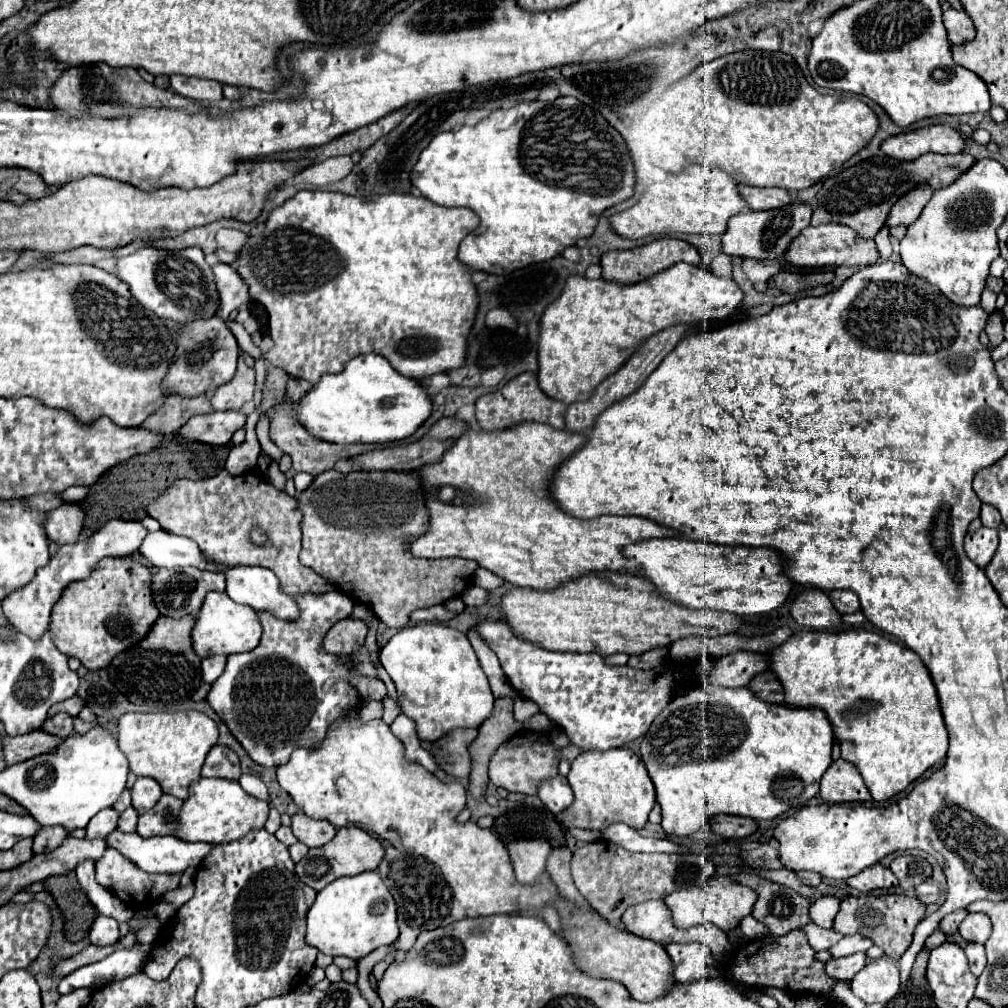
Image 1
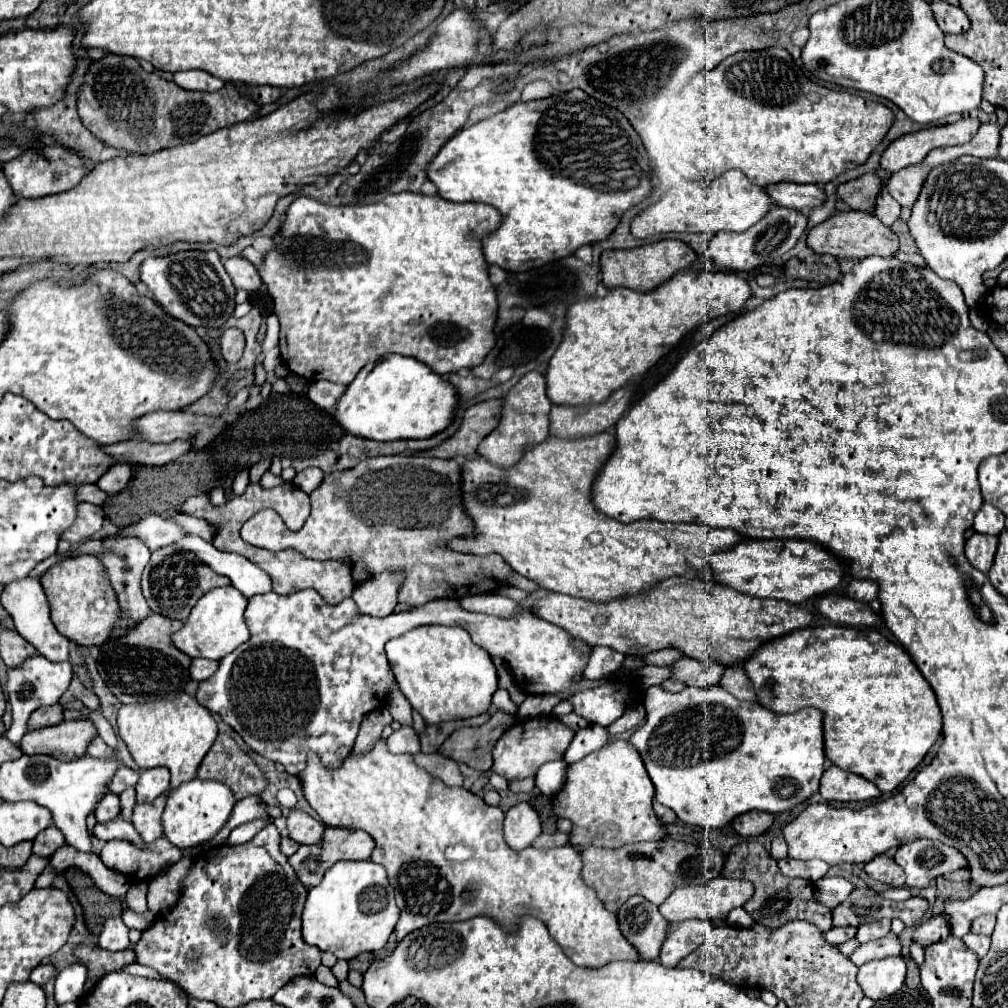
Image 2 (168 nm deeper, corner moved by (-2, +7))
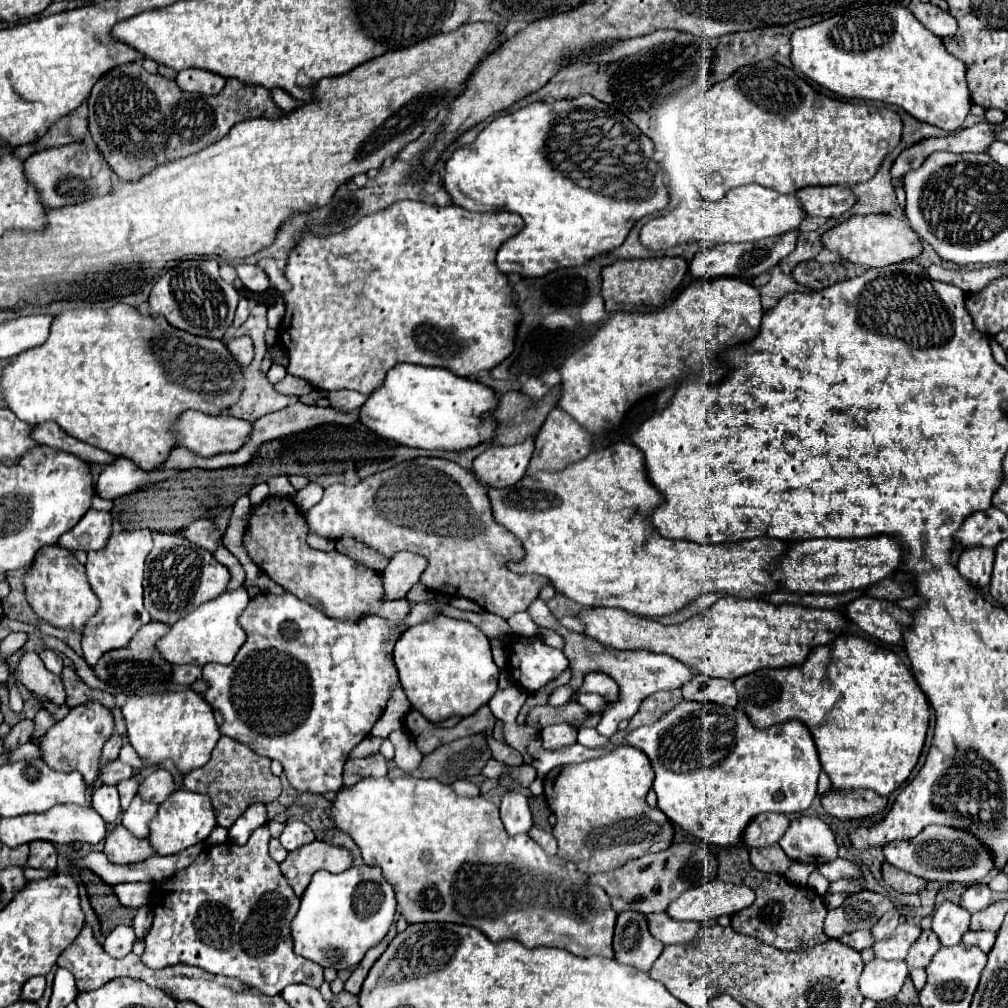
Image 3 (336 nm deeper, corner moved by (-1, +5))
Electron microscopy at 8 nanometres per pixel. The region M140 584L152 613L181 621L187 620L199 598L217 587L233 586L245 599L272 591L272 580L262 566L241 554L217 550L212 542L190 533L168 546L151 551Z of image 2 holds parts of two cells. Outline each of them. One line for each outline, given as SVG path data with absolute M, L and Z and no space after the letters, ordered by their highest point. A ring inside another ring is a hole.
M190 533L184 534L182 538L179 538L178 541L171 544L178 549L192 552L193 558L202 562L203 565L209 566L216 574L227 576L230 581L230 586L239 590L245 599L250 599L252 596L266 594L266 592L272 591L272 580L269 574L265 573L262 566L251 562L251 560L244 558L241 554L217 550L212 542L207 542L207 540L201 538L201 536Z
M170 544L151 551L140 584L142 594L152 613L185 621L199 598L214 588L229 586L230 581L227 576L216 574L209 566L193 558L192 552L178 549Z

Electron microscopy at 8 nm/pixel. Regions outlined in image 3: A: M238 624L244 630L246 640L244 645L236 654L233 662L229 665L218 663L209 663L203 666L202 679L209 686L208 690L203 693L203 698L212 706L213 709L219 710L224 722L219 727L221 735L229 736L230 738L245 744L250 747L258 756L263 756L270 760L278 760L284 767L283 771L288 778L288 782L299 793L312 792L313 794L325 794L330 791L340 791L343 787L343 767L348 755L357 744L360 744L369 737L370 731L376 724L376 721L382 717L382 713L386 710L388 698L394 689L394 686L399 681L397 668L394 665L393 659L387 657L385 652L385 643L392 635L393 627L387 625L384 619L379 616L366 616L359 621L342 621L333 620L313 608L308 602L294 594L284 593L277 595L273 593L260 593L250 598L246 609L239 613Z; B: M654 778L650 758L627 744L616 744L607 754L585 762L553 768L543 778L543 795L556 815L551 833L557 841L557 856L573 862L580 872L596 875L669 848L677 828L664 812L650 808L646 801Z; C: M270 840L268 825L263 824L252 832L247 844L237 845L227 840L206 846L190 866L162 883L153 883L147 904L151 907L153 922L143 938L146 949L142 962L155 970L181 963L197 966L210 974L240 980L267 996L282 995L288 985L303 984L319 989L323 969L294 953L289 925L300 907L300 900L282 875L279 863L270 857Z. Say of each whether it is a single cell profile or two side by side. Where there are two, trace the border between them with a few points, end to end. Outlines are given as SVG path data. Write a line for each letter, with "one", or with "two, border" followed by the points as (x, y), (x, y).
A: one
B: one
C: one

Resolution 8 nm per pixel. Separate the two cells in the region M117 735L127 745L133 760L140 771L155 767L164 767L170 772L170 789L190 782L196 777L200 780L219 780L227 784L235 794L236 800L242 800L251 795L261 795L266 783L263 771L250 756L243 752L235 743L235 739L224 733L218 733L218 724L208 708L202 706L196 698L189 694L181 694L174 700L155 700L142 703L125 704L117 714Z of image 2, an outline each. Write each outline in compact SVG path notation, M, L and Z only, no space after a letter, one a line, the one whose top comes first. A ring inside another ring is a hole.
M186 693L174 700L125 704L117 714L117 726L117 735L127 745L140 771L155 767L169 769L170 789L197 777L199 765L218 735L212 712Z
M218 733L199 765L197 777L227 784L238 801L251 795L261 795L266 786L263 771L235 743L235 739L224 733Z

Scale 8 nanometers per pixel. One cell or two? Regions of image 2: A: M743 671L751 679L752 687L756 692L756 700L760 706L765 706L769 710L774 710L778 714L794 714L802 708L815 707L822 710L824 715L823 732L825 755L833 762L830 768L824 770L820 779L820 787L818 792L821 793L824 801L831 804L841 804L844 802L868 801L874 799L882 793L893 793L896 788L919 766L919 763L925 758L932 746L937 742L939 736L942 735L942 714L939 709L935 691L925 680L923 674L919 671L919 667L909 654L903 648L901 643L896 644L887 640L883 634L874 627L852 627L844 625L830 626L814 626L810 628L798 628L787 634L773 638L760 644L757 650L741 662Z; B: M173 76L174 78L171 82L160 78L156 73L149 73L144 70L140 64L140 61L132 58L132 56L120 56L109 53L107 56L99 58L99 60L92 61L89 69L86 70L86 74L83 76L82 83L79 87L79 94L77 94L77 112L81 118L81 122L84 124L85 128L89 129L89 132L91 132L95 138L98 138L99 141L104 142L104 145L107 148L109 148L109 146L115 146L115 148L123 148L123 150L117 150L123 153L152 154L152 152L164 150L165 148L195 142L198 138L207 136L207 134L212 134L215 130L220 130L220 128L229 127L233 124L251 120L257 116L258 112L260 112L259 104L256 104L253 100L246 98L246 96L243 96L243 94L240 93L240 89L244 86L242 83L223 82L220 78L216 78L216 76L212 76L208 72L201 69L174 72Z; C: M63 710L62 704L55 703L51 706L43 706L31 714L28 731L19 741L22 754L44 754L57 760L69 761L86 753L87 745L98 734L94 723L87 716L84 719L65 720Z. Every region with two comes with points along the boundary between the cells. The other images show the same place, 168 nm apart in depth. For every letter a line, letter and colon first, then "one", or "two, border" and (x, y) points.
A: two, border (833, 765), (862, 775), (882, 792)
B: two, border (173, 81), (180, 87), (203, 91), (216, 91), (225, 82)
C: two, border (64, 719), (55, 725), (28, 730)

